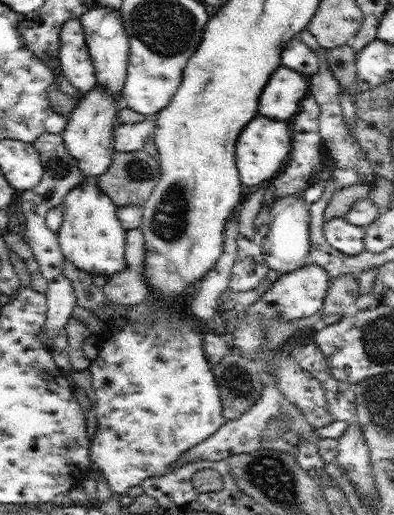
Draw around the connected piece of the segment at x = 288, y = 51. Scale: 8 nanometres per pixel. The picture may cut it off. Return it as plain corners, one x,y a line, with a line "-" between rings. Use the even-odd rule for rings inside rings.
299,36
289,40
282,52
281,65
303,75
314,75
320,70
317,54
310,50

